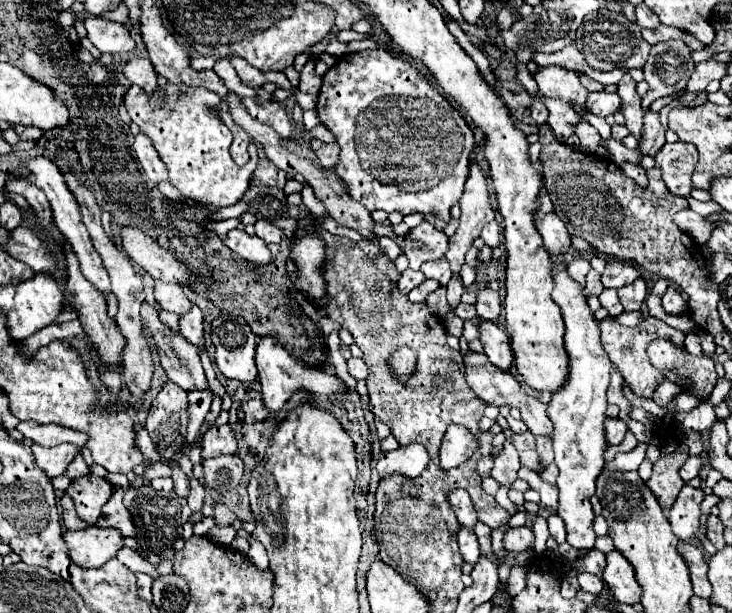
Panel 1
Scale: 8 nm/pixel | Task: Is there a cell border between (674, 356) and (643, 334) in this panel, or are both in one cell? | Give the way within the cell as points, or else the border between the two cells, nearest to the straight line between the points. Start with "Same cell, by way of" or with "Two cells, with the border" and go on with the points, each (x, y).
Two cells, with the border (679, 383), (676, 371), (664, 372), (662, 369), (653, 367), (646, 350), (657, 339), (669, 339), (675, 345), (683, 347)

